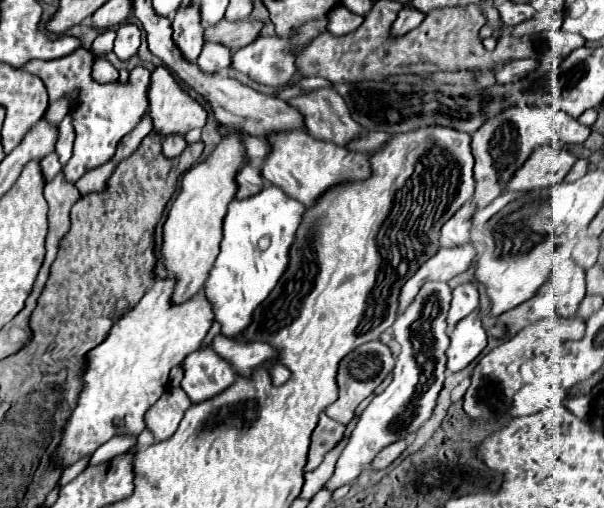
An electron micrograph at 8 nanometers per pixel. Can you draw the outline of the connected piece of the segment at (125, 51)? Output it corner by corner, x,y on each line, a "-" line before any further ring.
123,24
117,28
117,38
115,38
115,48
113,52
121,58
127,60
133,54
137,54
141,42
141,30
135,24

